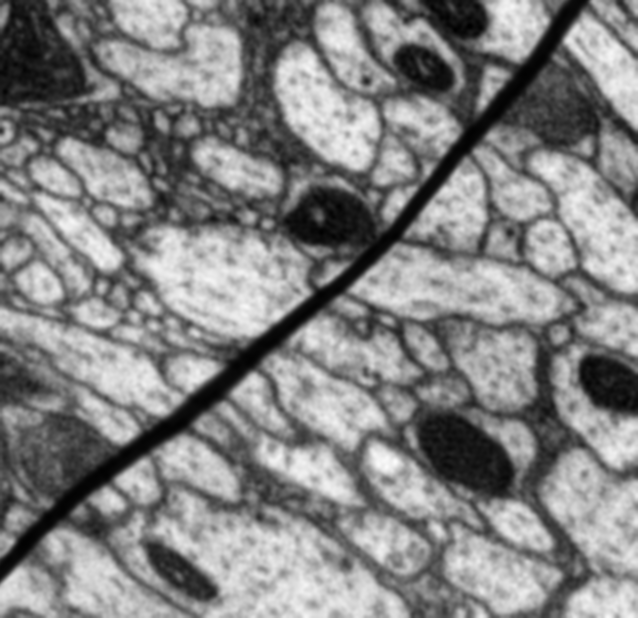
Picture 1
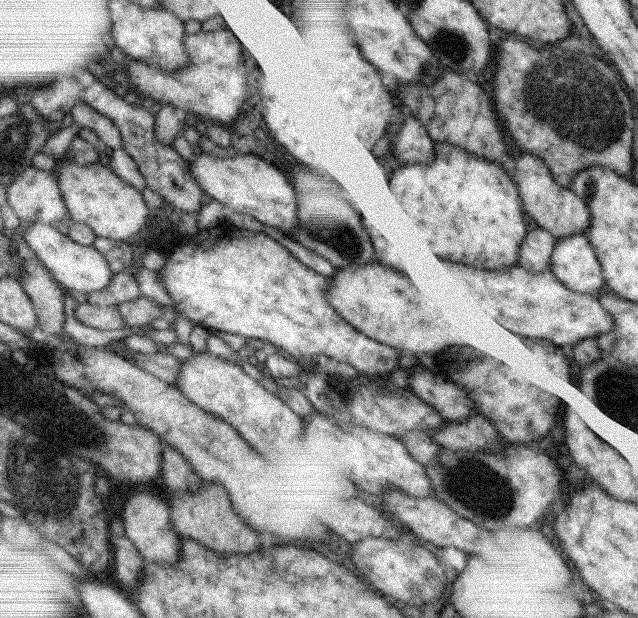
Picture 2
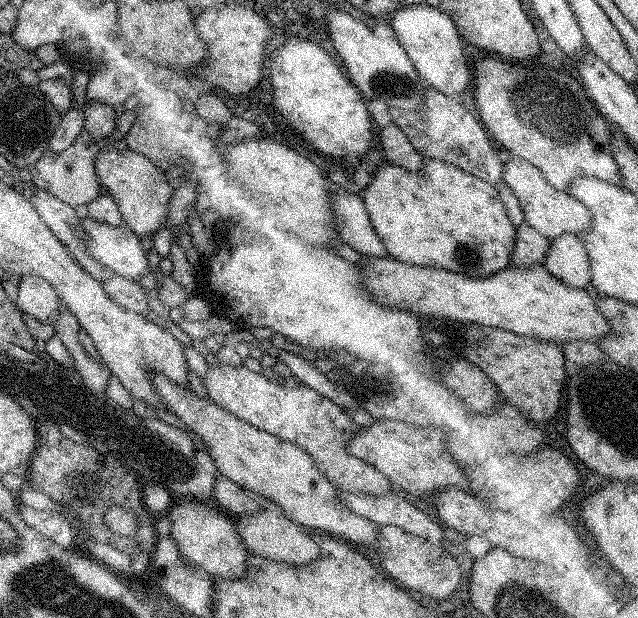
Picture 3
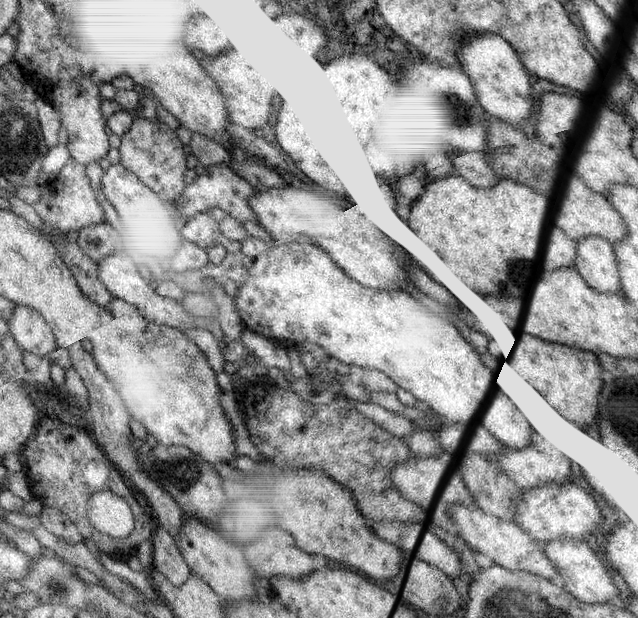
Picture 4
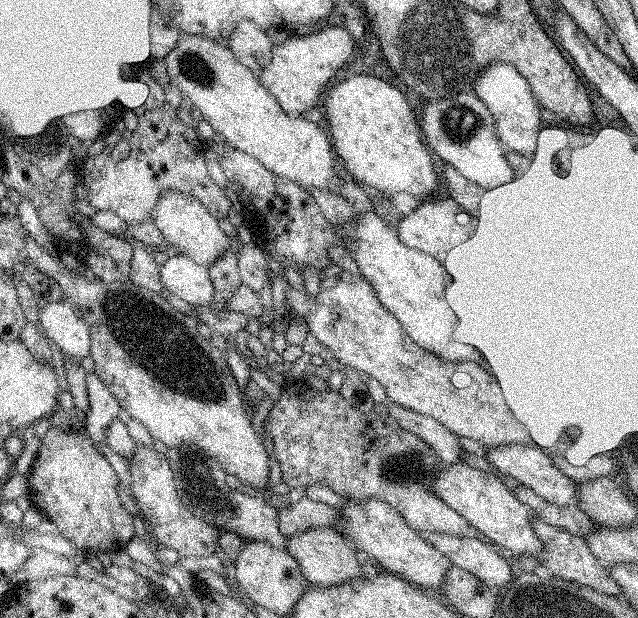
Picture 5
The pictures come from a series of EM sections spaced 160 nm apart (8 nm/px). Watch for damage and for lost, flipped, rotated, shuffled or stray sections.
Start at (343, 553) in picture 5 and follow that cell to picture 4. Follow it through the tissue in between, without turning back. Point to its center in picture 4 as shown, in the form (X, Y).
(272, 554)

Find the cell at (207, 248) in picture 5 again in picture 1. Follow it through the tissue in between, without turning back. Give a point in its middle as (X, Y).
(109, 177)

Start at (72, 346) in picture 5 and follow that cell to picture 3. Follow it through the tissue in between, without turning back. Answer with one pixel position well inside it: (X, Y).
(37, 298)

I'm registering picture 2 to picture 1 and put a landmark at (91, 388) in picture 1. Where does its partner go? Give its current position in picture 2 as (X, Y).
(59, 387)

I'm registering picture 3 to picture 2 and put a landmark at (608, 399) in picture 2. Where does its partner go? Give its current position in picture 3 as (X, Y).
(588, 389)

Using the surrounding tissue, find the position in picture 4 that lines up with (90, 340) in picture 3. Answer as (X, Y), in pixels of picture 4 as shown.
(100, 352)

